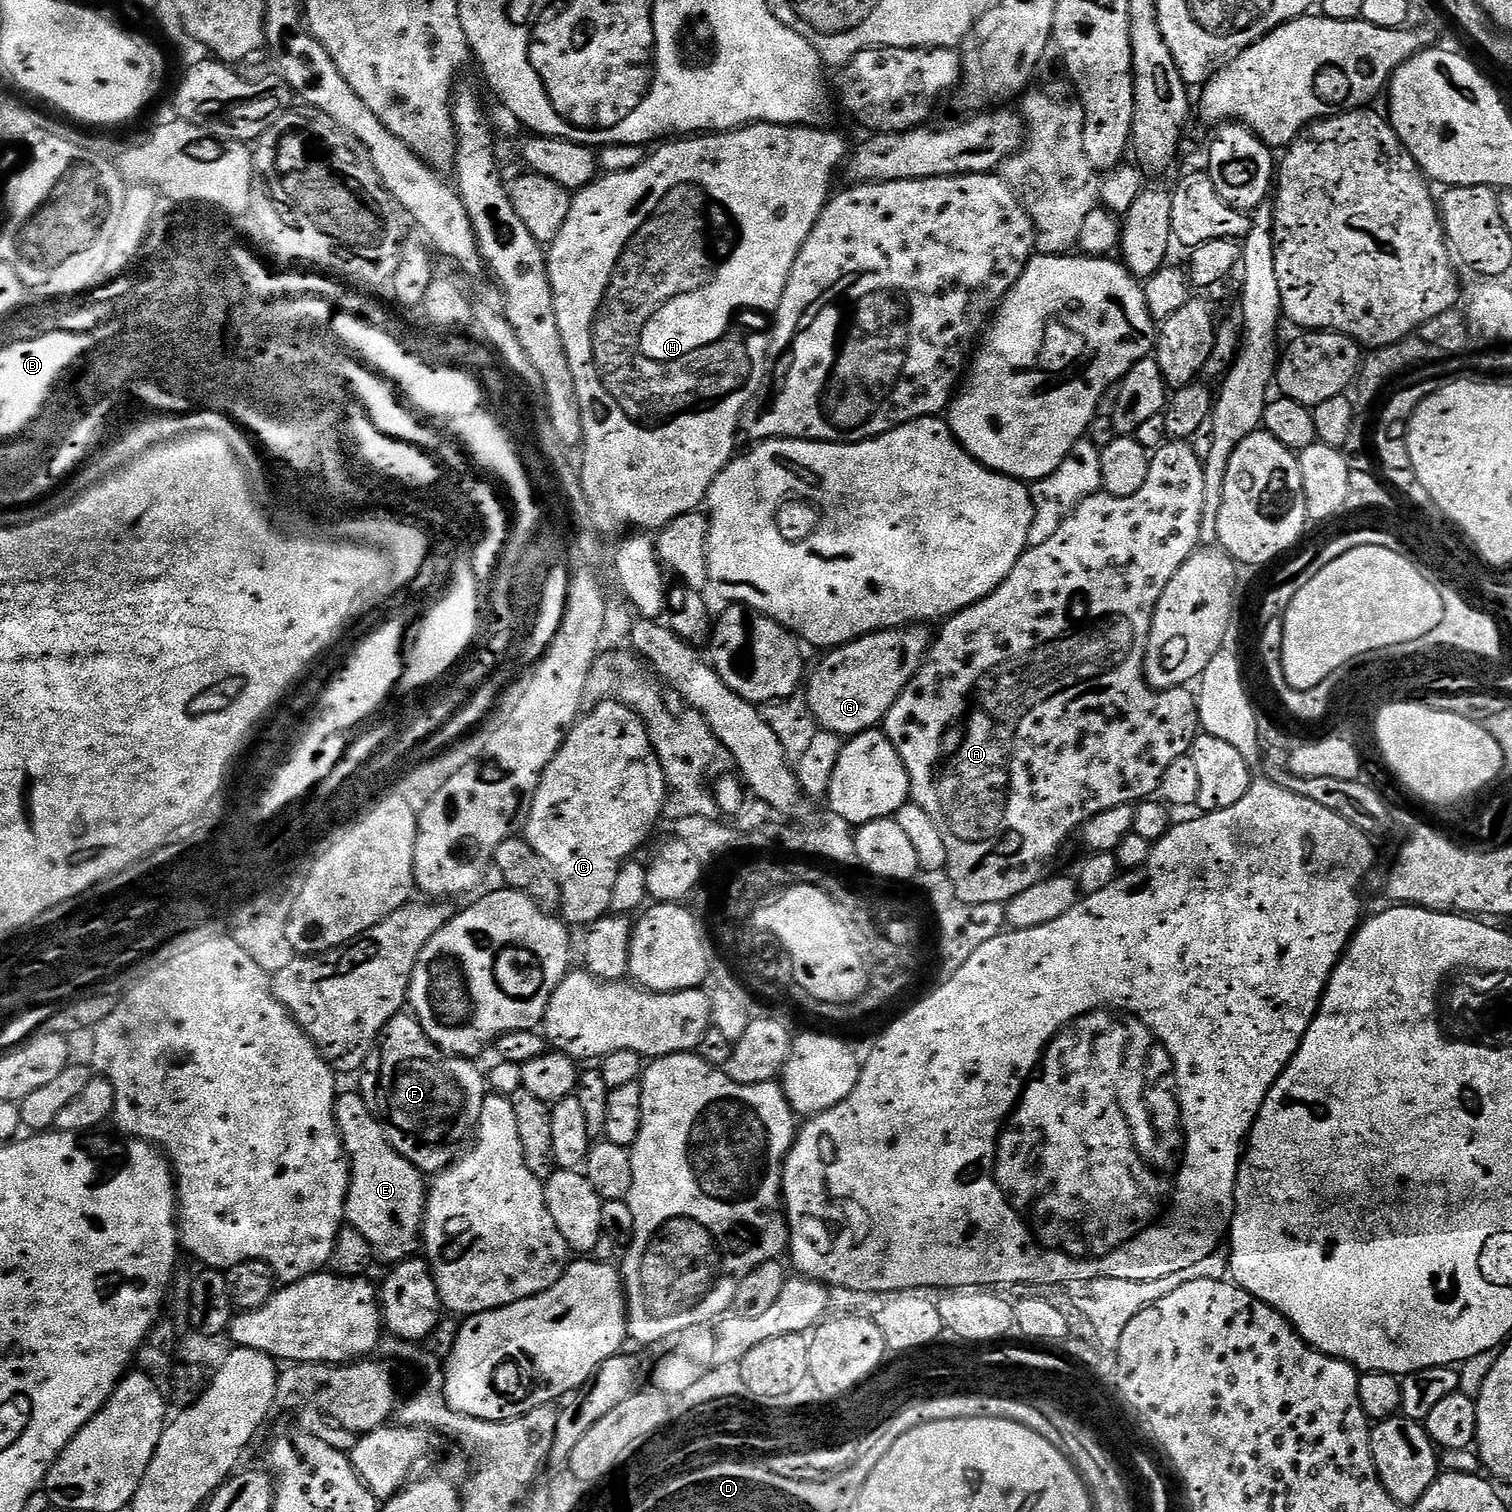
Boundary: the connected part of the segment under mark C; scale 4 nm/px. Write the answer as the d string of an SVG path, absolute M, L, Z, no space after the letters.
M617 699L601 700L593 708L596 709L585 711L569 728L563 746L540 776L540 785L522 828L523 839L534 846L551 875L552 872L556 875L561 892L558 912L572 926L590 926L609 915L618 870L647 842L648 835L664 816L664 801L668 799L668 783L648 737L645 717Z

